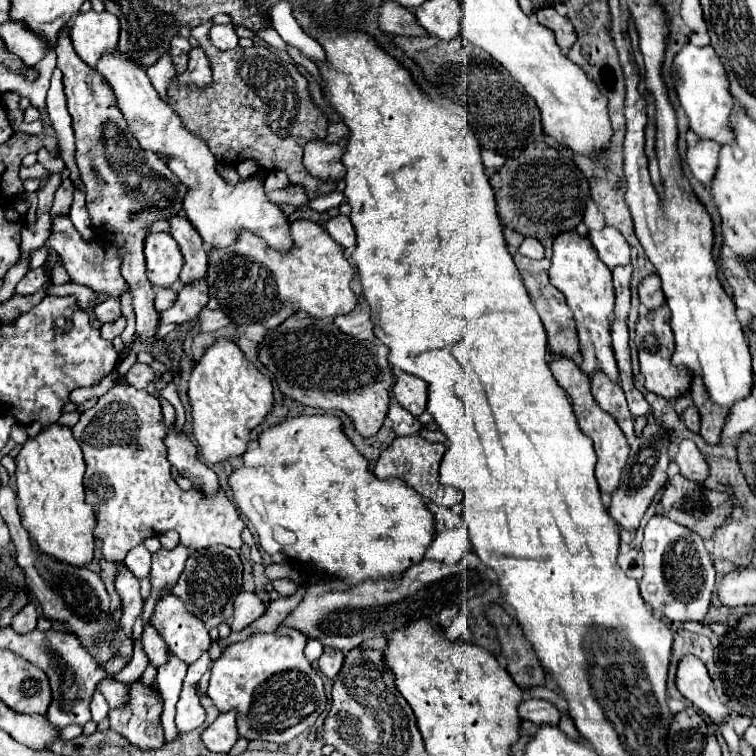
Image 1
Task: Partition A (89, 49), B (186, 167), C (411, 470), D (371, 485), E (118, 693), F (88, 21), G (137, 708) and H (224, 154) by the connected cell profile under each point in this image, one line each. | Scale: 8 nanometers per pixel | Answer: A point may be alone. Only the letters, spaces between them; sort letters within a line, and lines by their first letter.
A F
B
C
D
E
G
H

